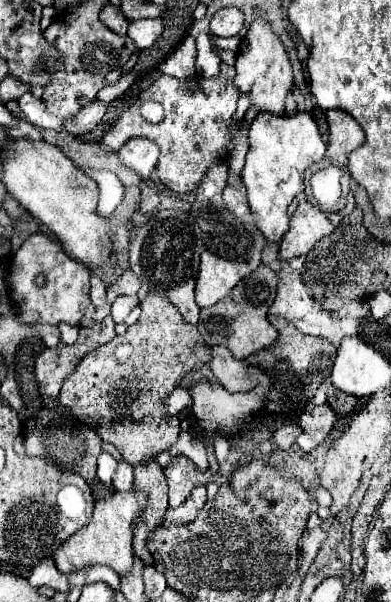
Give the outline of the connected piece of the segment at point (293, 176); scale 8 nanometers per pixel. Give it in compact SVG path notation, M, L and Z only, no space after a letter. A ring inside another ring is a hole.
M309 111L295 115L257 113L249 125L249 153L241 171L247 187L247 199L257 215L257 227L267 241L279 241L289 229L287 207L303 191L303 173L315 161L325 157L327 145L319 135L319 127Z

